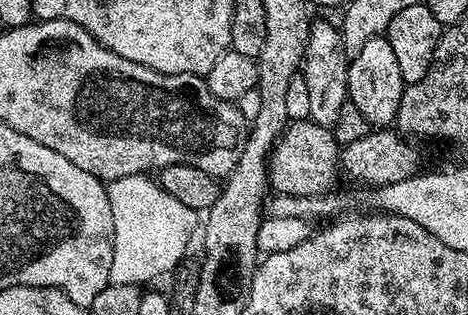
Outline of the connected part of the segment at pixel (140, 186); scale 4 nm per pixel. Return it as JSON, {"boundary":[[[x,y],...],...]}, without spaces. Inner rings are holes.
{"boundary":[[[145,174],[109,180],[106,192],[112,205],[114,226],[111,284],[143,285],[160,278],[165,271],[173,272],[189,252],[186,250],[190,247],[194,226],[200,223],[199,212],[180,205],[176,197],[164,193],[164,189]]]}

